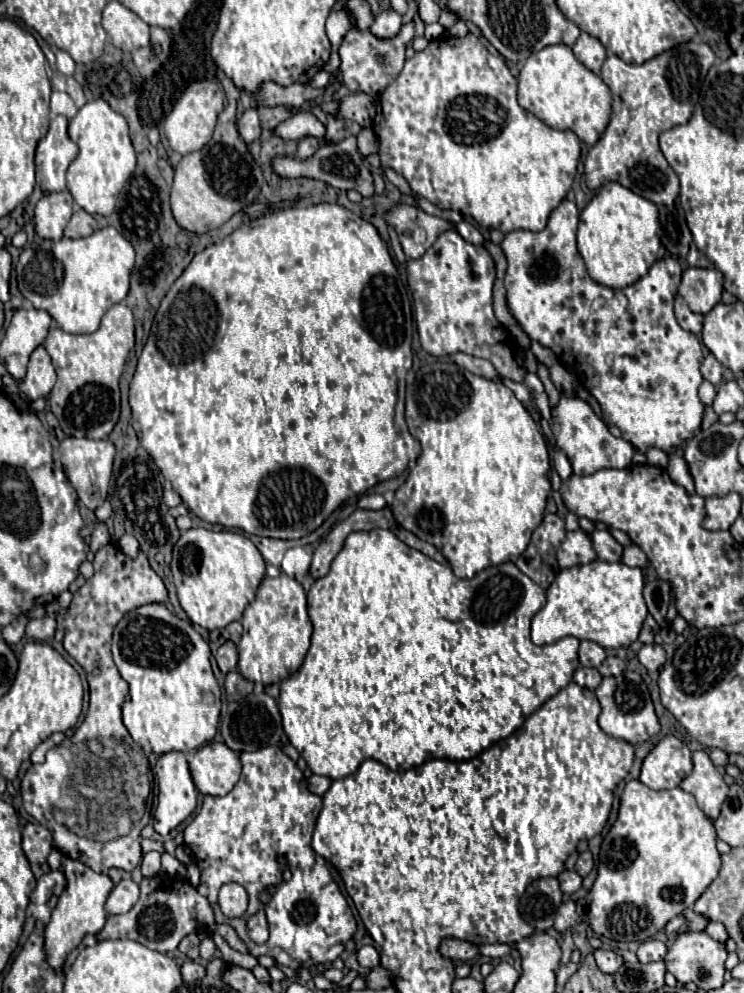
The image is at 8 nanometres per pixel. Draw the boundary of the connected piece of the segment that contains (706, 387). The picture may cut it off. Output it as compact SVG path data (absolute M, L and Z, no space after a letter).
M704 381L704 383L700 385L700 389L698 389L698 395L700 395L700 401L702 401L704 405L710 405L710 403L714 401L714 395L716 395L716 387L714 387L712 383Z

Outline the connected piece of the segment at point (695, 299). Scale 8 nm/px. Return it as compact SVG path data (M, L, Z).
M690 267L682 273L678 293L688 301L694 313L706 315L714 305L720 303L724 291L724 275L716 269Z

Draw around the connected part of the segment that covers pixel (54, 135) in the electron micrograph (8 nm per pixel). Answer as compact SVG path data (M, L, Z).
M54 117L36 149L36 179L44 193L66 189L66 169L76 155L78 145L68 137L68 119Z

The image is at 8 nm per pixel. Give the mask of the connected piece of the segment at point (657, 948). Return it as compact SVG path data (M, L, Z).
M658 939L644 941L638 951L636 951L640 963L652 963L652 961L662 961L666 957L666 945Z

